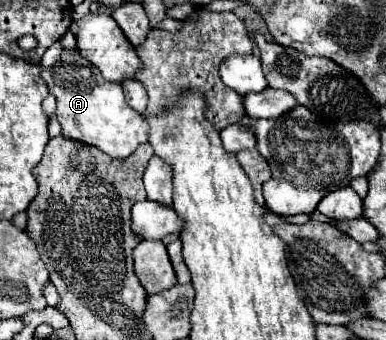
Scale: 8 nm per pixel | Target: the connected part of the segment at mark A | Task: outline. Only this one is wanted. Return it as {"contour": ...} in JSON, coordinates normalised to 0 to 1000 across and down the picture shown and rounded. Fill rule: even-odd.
{"contour":[[[168,144],[137,197],[111,203],[111,232],[127,274],[148,291],[148,356],[158,368],[158,397],[256,432],[293,468],[329,468],[365,421],[381,421],[381,350],[334,315],[313,250],[272,238],[267,221],[199,150]]]}

